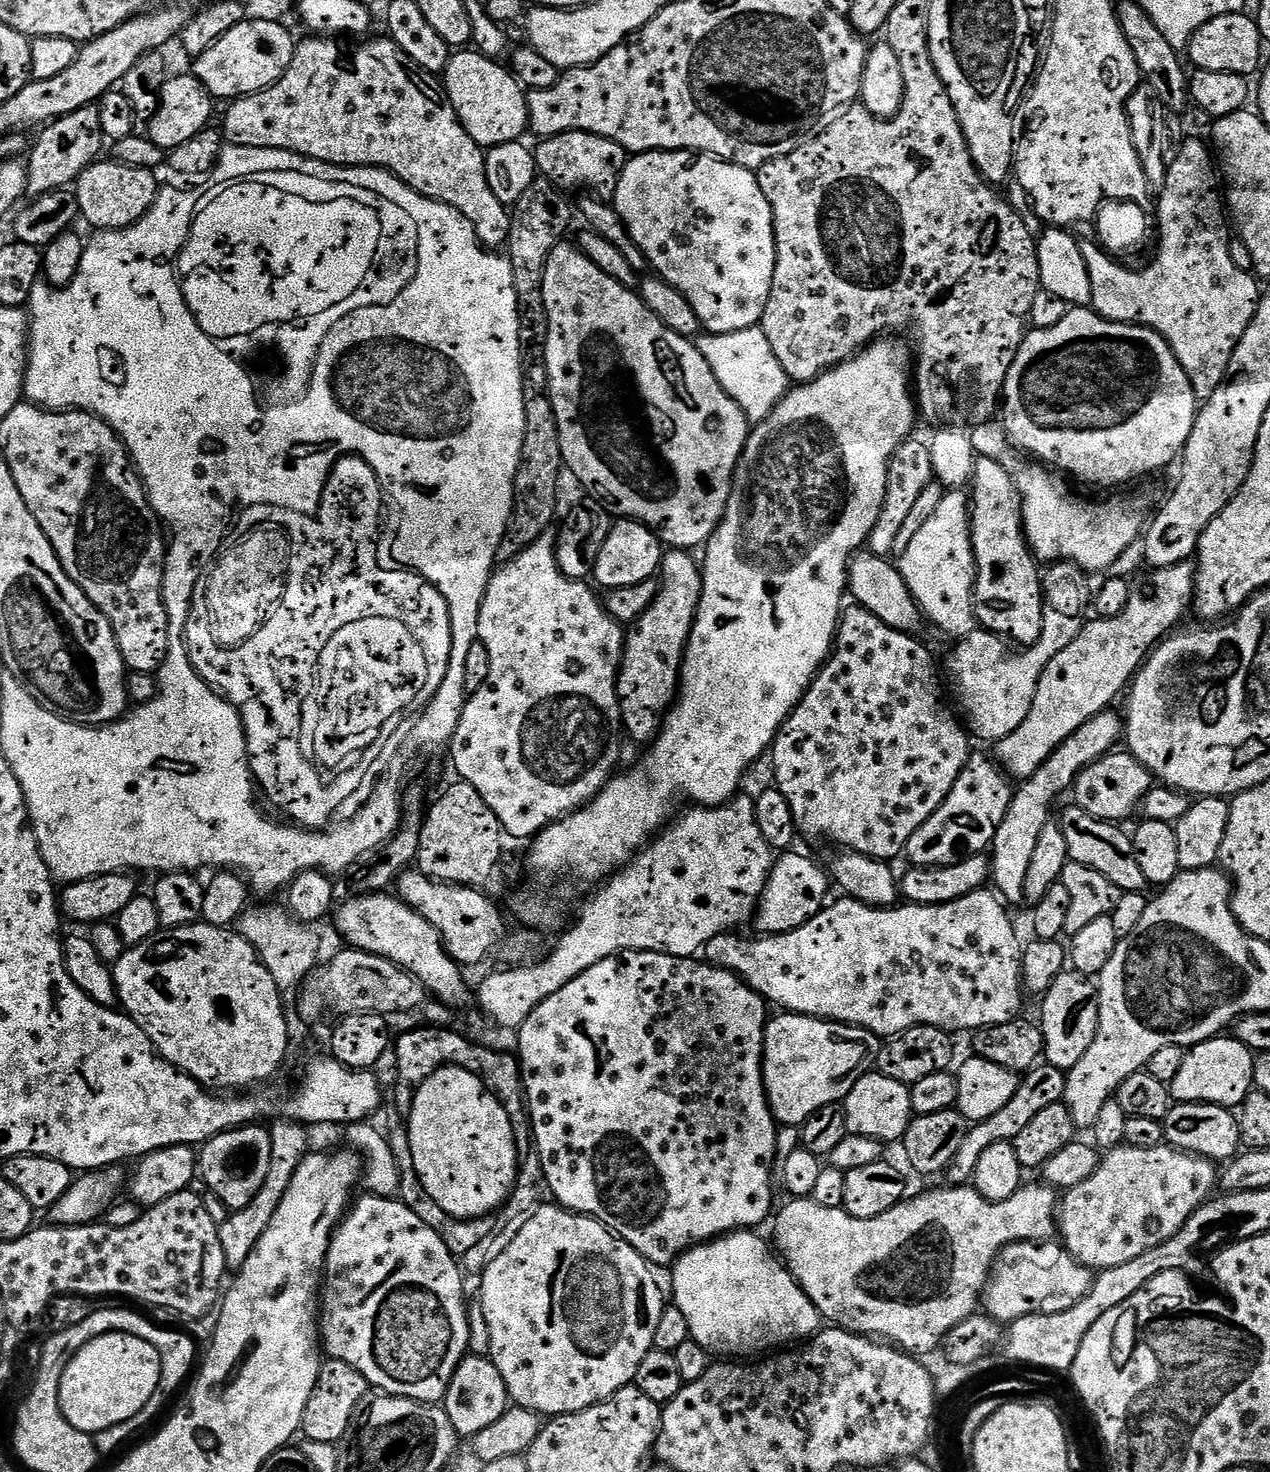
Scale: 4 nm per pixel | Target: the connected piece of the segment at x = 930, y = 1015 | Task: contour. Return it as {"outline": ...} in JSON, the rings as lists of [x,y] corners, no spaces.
{"outline":[[[995,891],[971,892],[954,902],[945,904],[904,902],[890,908],[872,908],[869,904],[863,904],[851,898],[840,898],[837,904],[831,904],[821,908],[813,920],[807,920],[805,924],[789,932],[779,932],[777,936],[760,934],[755,937],[757,940],[747,940],[744,936],[736,936],[737,934],[715,936],[706,949],[707,959],[716,967],[733,972],[744,983],[749,984],[759,996],[763,996],[769,1005],[777,1004],[780,1007],[777,1009],[794,1012],[797,1016],[816,1016],[820,1020],[835,1020],[838,1024],[856,1024],[881,1038],[897,1036],[899,1032],[905,1032],[919,1024],[943,1028],[949,1034],[957,1034],[956,1032],[972,1034],[978,1028],[1010,1022],[1021,1015],[1020,1007],[1024,1004],[1024,996],[1026,997],[1022,943],[1020,944],[1019,938],[1016,937],[1016,928],[1012,925],[1011,918],[1008,917],[1007,910],[1009,911],[1009,909],[1005,907],[1001,897]]]}

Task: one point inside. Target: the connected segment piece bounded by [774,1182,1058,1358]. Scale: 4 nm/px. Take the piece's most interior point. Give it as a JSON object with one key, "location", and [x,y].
{"location":[907,1277]}

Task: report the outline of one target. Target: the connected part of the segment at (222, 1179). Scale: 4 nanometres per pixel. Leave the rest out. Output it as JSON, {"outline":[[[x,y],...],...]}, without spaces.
{"outline":[[[264,1126],[231,1128],[203,1145],[198,1152],[198,1176],[204,1184],[225,1204],[225,1209],[235,1210],[246,1206],[262,1190],[266,1174],[270,1171],[271,1131]]]}

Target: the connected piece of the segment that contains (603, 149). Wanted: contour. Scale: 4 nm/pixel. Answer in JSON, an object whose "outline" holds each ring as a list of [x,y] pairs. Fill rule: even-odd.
{"outline":[[[567,132],[541,139],[539,143],[540,145],[535,145],[534,155],[536,171],[543,179],[550,181],[556,188],[568,194],[572,194],[575,188],[589,188],[592,191],[589,193],[595,194],[597,197],[615,197],[618,178],[630,159],[629,153],[625,152],[622,146],[618,146],[618,142],[610,142],[610,138],[602,138],[589,132]]]}

